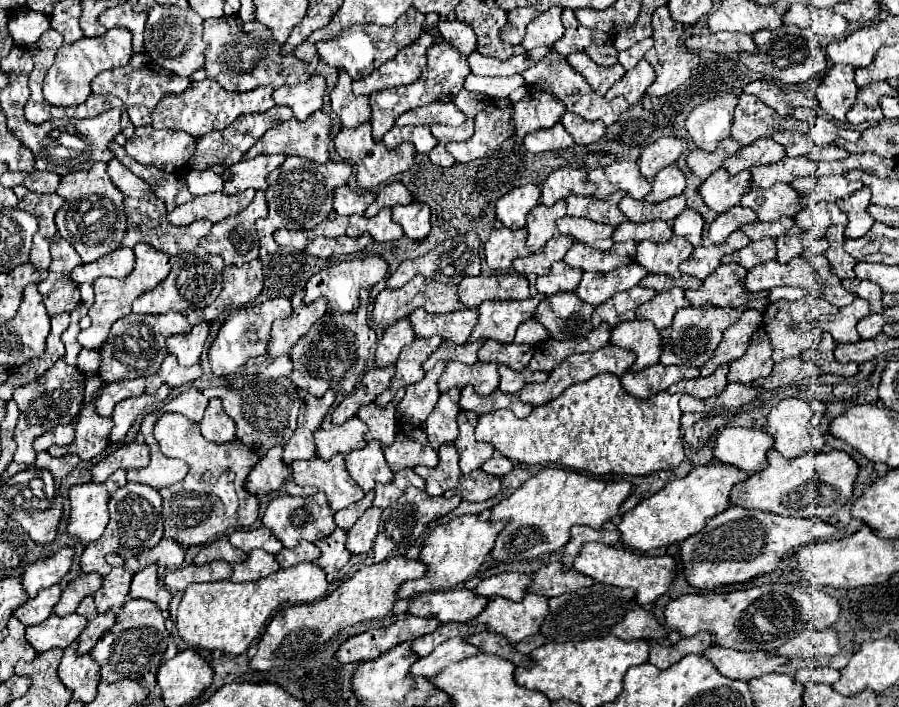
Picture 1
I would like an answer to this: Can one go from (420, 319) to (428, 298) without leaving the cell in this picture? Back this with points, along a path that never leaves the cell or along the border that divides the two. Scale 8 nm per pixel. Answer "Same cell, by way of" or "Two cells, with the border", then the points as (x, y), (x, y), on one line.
Two cells, with the border (408, 318), (416, 308), (423, 308), (433, 315), (447, 314), (448, 312), (465, 308)

